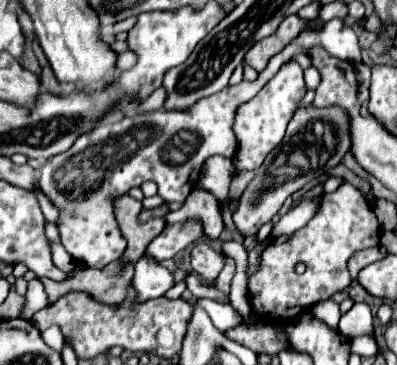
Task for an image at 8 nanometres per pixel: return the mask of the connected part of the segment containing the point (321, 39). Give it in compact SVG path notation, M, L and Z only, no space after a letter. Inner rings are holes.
M334 18L326 22L320 32L302 30L282 52L272 56L266 68L258 74L254 82L242 80L240 84L226 86L218 94L200 98L186 110L156 110L134 116L124 116L114 122L100 122L92 132L82 134L68 152L50 158L40 168L40 188L58 206L60 212L60 234L62 246L68 254L90 268L104 268L116 260L126 250L126 240L120 236L114 214L112 198L126 194L130 188L142 182L156 182L158 192L164 202L182 204L186 196L194 190L200 168L206 158L220 154L232 158L236 150L236 138L232 136L232 116L236 106L254 98L262 86L278 72L278 68L288 62L294 54L306 54L312 48L324 48L330 56L348 60L354 66L362 62L358 36L352 28L346 28L342 20ZM192 172L192 186L190 186Z

